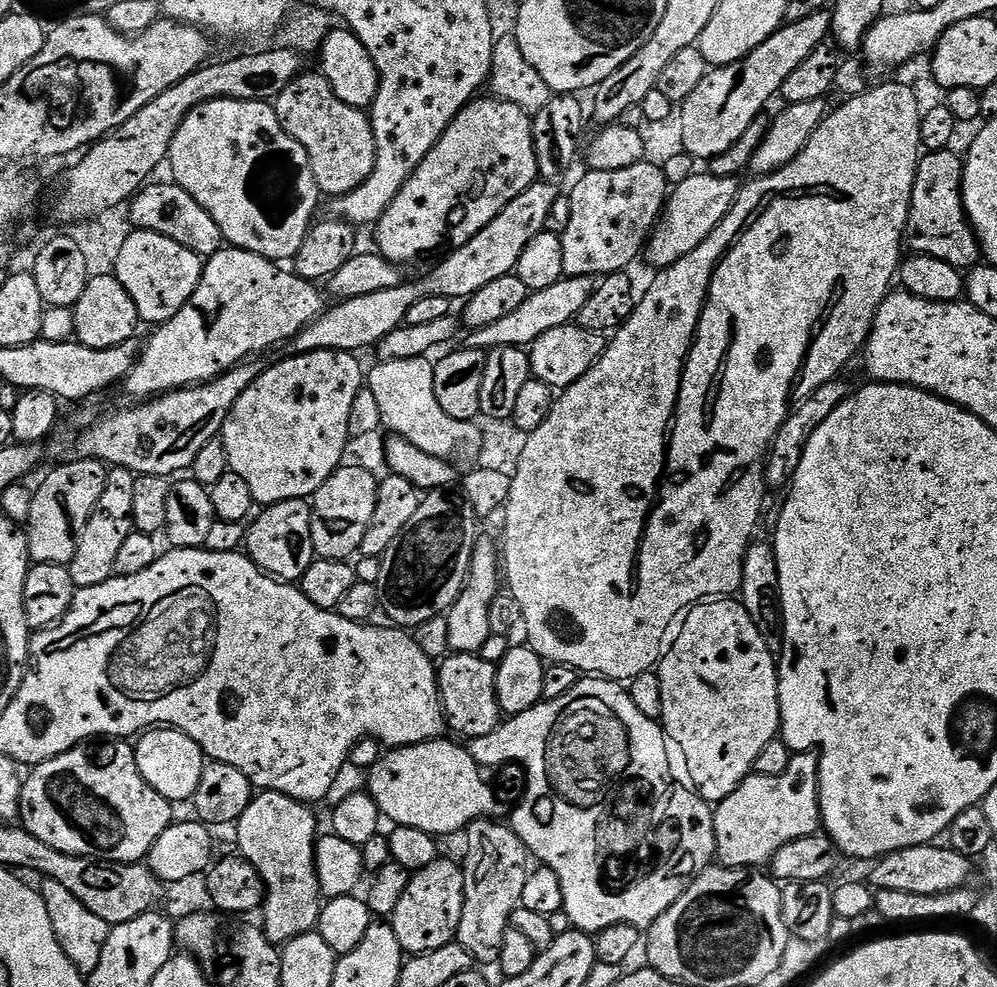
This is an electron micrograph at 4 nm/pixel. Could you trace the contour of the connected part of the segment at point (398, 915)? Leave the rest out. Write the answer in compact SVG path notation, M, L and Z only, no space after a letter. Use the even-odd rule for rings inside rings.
M437 858L433 864L411 873L406 894L402 894L390 923L405 953L429 952L456 940L464 905L464 869L452 860Z

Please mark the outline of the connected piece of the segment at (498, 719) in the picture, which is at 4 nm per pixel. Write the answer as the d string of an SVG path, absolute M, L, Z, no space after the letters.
M452 652L438 664L440 703L444 706L444 719L460 738L490 734L502 722L502 713L496 693L496 664L483 660L474 652Z

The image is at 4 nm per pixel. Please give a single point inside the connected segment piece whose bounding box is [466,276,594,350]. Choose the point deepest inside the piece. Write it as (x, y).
(558, 305)

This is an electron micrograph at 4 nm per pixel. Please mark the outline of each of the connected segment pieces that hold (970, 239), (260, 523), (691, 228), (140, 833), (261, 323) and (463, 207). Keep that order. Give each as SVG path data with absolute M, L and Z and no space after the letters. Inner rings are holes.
M952 150L925 151L921 155L914 178L906 244L913 253L938 258L938 262L950 262L950 266L961 270L981 263L980 241L964 208L964 160L956 157Z
M287 500L281 504L269 504L261 512L264 513L260 517L257 515L246 528L248 559L259 566L261 572L277 580L299 582L317 559L312 541L311 503L308 500Z
M695 172L690 178L675 185L665 201L664 211L642 254L647 264L663 270L680 261L715 230L731 210L741 190L737 177L718 177L709 172Z
M100 738L95 742L77 744L76 747L66 750L61 756L55 756L53 760L44 760L41 764L35 765L29 772L32 773L24 780L24 789L20 799L19 823L30 835L38 838L38 842L46 842L46 846L54 846L54 850L58 850L62 854L87 856L90 860L109 860L111 864L134 864L147 857L151 847L158 841L159 835L174 822L173 801L162 798L162 794L158 794L158 790L154 790L154 786L150 786L146 782L146 778L142 778L136 761L136 749L127 739Z
M224 246L207 257L194 294L190 294L186 306L182 306L174 318L153 331L156 333L149 338L148 345L139 349L136 364L122 381L122 388L136 396L132 398L143 402L153 396L163 396L165 392L175 392L177 388L207 384L236 365L245 363L251 352L268 352L279 344L287 345L305 326L317 320L326 307L326 301L325 293L320 293L313 281L304 280L295 271L288 269L287 272L284 268L287 267L275 260L231 246Z
M473 99L453 118L450 126L446 126L442 138L430 150L430 154L422 158L418 170L414 170L402 190L398 190L394 202L390 202L382 218L376 221L376 247L379 255L386 257L391 264L407 266L431 252L443 253L445 249L466 246L466 242L470 242L478 230L490 226L490 222L494 222L494 218L498 218L498 214L502 214L502 210L506 210L506 206L510 206L510 202L514 202L522 190L537 183L532 116L505 100L480 99Z

